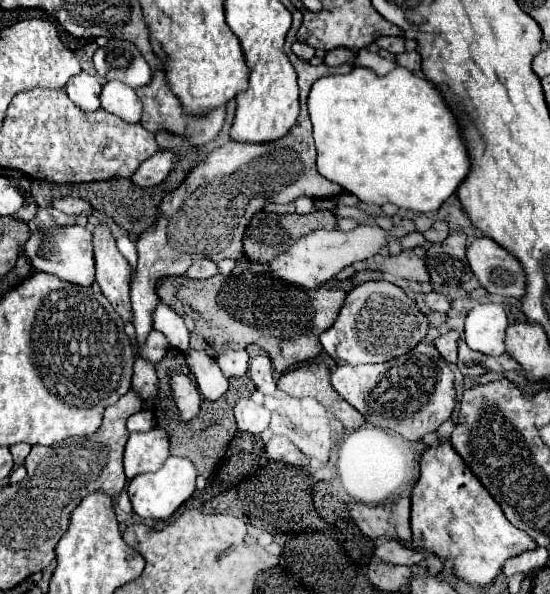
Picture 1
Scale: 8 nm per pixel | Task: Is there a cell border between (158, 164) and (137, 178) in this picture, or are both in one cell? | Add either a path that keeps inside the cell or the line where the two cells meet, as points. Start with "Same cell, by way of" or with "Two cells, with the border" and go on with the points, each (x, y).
Same cell, by way of (146, 167)

